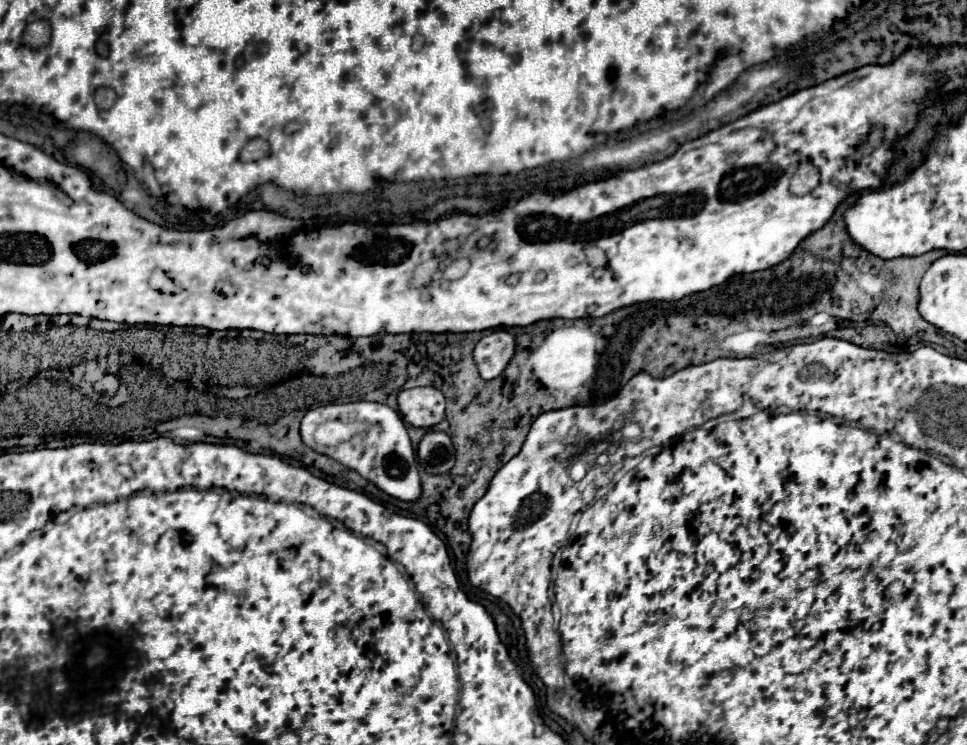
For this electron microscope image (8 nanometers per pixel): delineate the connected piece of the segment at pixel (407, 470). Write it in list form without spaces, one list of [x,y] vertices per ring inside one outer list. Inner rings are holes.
[[[351,402],[351,404],[327,404],[315,410],[309,410],[305,418],[301,420],[301,438],[307,446],[317,450],[319,454],[325,454],[337,462],[341,462],[347,468],[357,470],[365,480],[373,482],[377,488],[387,492],[393,498],[399,500],[417,500],[421,496],[421,480],[419,470],[415,462],[413,444],[409,440],[407,428],[403,418],[397,410],[379,404],[379,402]],[[325,420],[343,420],[343,422],[365,422],[369,424],[369,430],[355,434],[349,442],[337,444],[337,446],[319,446],[313,440],[315,428]]]

